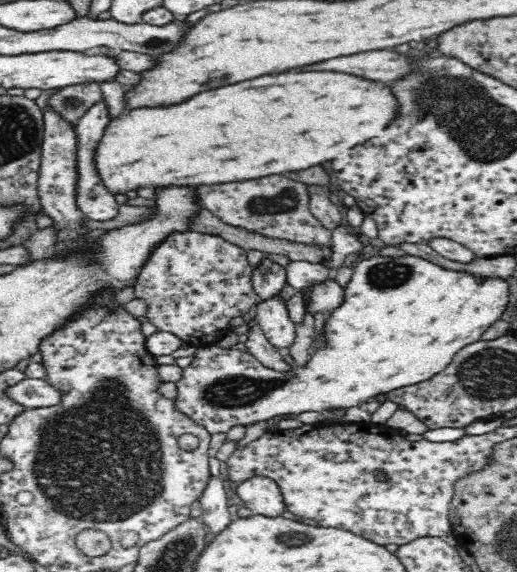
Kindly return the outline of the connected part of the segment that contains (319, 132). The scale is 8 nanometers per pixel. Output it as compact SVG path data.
M287 72L287 74L277 74L277 76L259 76L255 80L247 80L241 84L231 84L225 88L215 88L211 92L203 92L199 96L193 96L193 100L185 100L185 104L177 104L171 108L136 108L134 111L125 112L120 117L112 120L100 140L97 148L97 168L99 174L103 176L103 182L111 192L121 194L129 190L137 190L139 186L199 186L199 184L221 184L221 182L235 182L235 180L253 180L259 176L269 176L269 174L283 174L283 172L295 172L295 170L305 170L321 162L333 160L337 154L363 144L380 136L379 132L386 130L397 118L399 104L395 96L391 94L391 88L385 84L377 84L353 74L345 72Z

